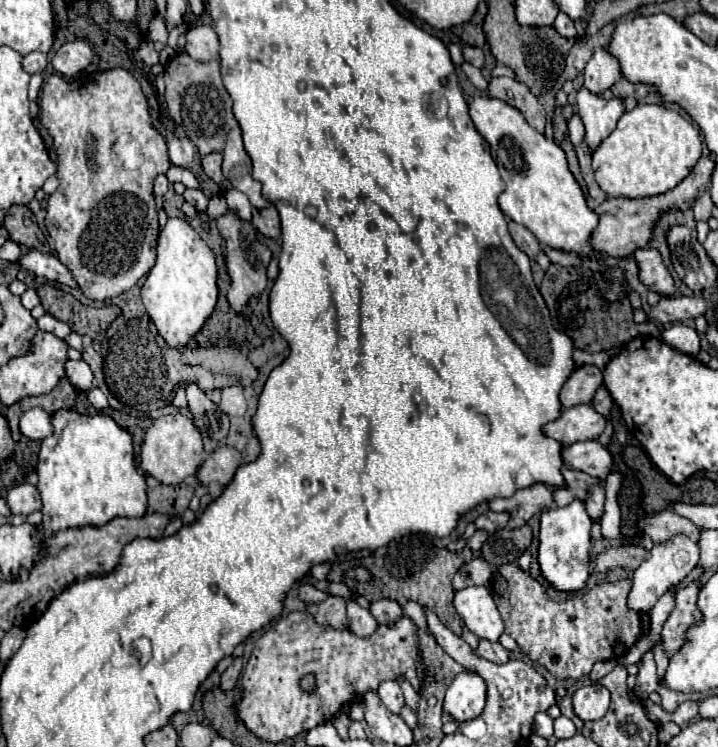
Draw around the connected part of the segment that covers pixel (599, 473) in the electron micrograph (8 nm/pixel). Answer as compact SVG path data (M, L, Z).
M597 440L565 446L561 456L563 456L565 466L585 472L589 476L595 476L599 480L605 480L611 468L611 454Z

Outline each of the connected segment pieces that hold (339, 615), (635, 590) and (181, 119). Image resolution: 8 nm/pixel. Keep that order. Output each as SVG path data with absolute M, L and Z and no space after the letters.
M329 596L321 604L307 604L307 612L315 618L317 624L333 630L345 630L347 628L347 616L345 616L345 600Z
M675 534L671 540L667 542L659 542L653 546L651 556L635 570L633 574L633 588L629 592L629 606L641 614L649 612L655 602L675 584L679 584L697 564L699 560L699 552L697 552L697 544L693 540L689 540L685 534Z
M175 54L169 64L165 66L165 102L169 108L171 118L183 126L187 138L197 146L201 156L223 152L225 138L229 130L237 124L231 112L231 98L221 82L219 74L219 60L213 58L211 62L197 62L189 54Z

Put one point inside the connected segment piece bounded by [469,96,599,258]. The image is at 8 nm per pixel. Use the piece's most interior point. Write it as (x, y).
(541, 193)

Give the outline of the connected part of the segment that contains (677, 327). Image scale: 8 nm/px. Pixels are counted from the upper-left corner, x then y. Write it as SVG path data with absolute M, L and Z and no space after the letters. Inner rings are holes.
M673 324L673 328L667 328L661 334L661 340L665 344L669 344L671 348L689 354L689 356L697 356L701 346L699 346L699 336L695 332L695 328L689 328L685 324Z

